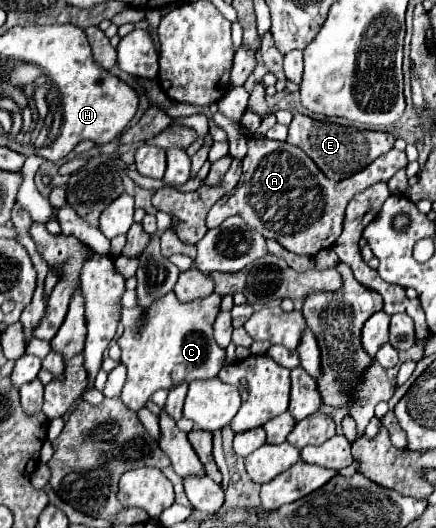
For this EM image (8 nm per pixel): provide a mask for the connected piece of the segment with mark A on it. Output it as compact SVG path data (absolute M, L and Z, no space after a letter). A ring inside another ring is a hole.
M248 137L248 153L242 159L242 179L228 199L222 197L214 203L206 225L218 227L226 217L240 215L260 235L276 239L288 251L316 255L320 249L332 247L342 233L342 219L346 217L350 199L378 181L388 181L398 169L406 167L406 163L404 151L390 149L360 173L334 181L328 179L302 149L266 137Z

